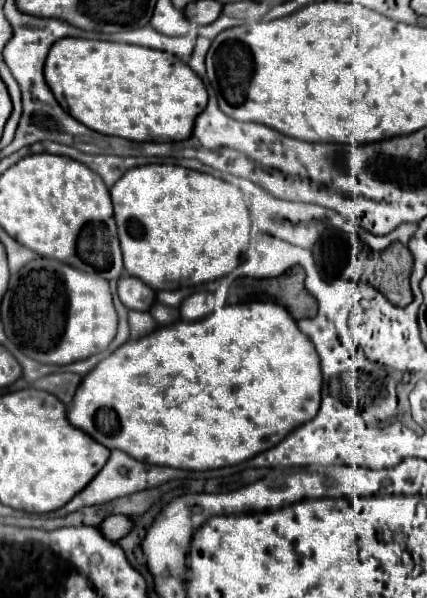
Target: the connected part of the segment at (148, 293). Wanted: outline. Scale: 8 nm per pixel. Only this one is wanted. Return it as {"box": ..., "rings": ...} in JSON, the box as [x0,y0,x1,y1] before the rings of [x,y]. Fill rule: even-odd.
{"box":[118,276,156,310],"rings":[[[122,276],[118,280],[118,296],[130,310],[150,310],[156,300],[156,292],[132,276]]]}

